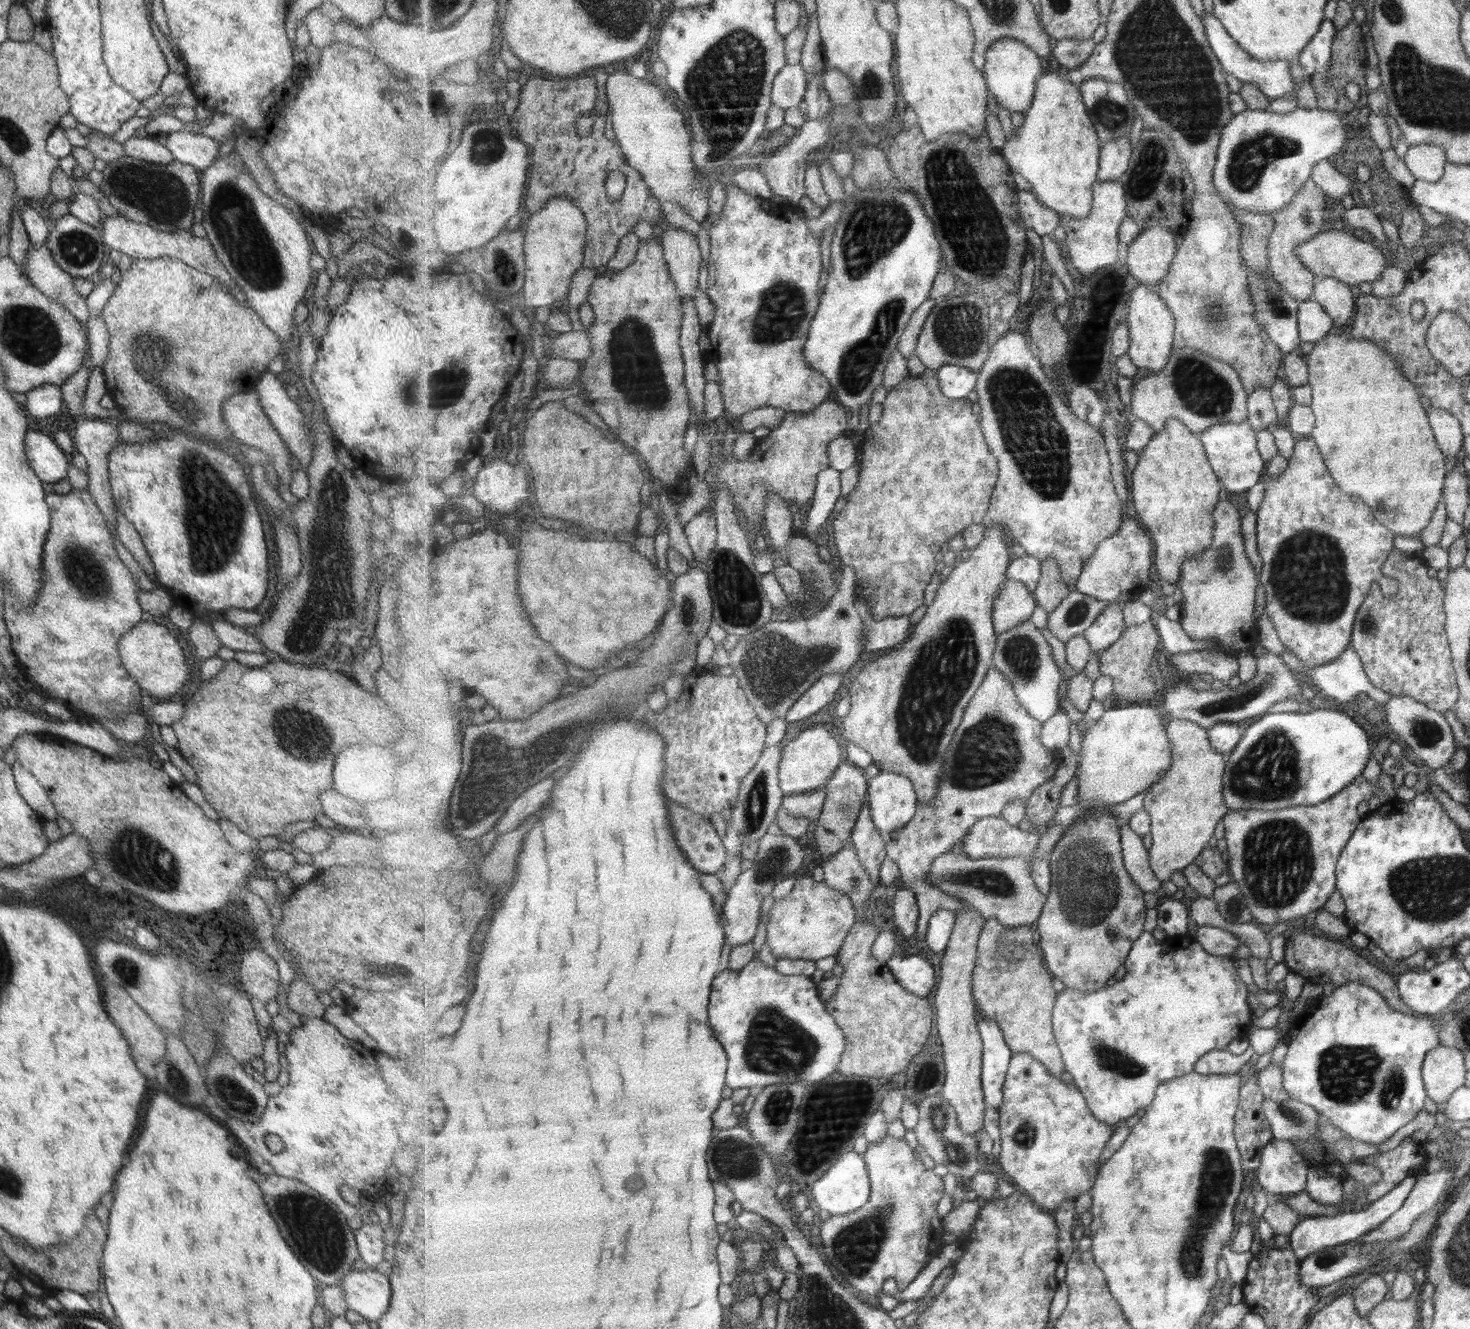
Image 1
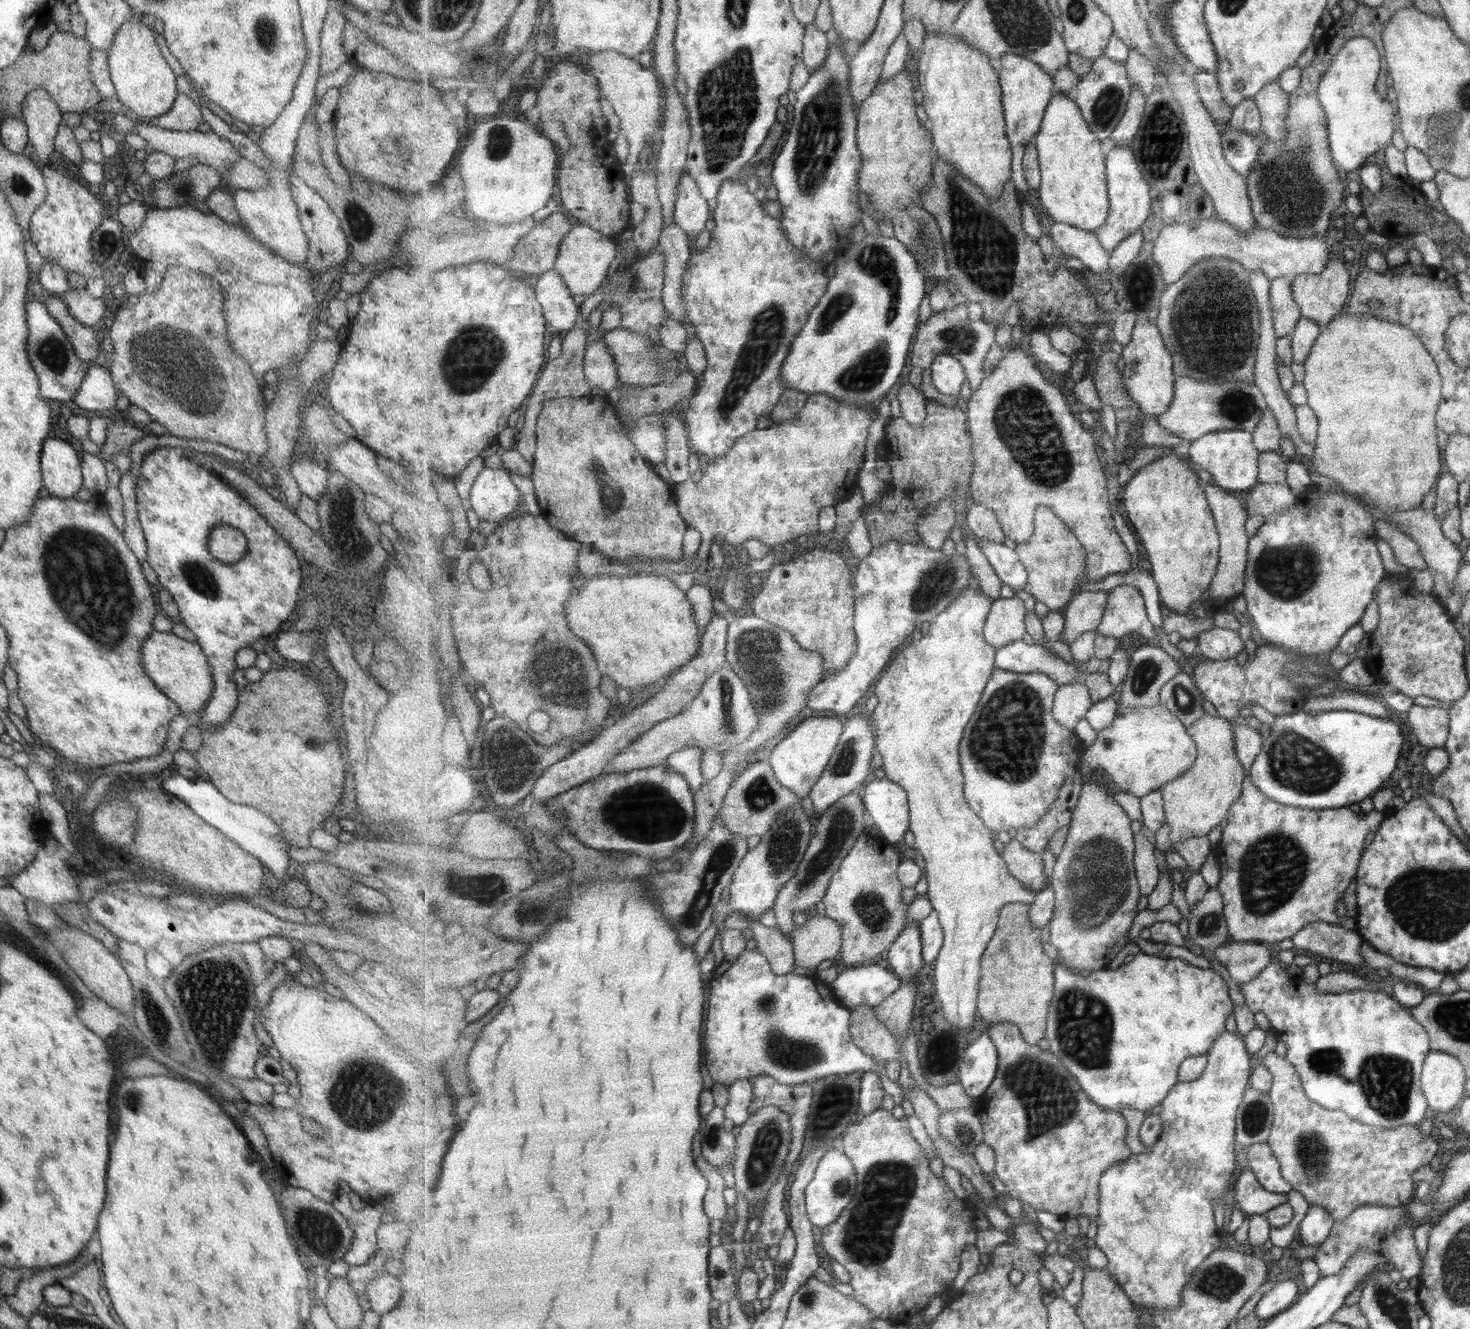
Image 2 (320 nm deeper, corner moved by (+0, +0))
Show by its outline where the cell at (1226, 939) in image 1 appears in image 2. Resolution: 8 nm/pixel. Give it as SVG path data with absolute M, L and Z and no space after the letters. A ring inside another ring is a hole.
M1228 940L1213 951L1217 962L1239 985L1257 976L1269 964L1269 952L1259 942Z

